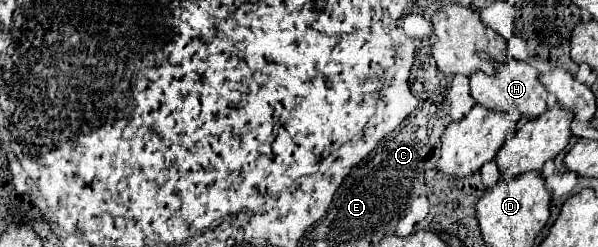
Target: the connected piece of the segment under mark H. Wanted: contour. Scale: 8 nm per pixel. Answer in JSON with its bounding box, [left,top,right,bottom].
[470,59,548,119]

